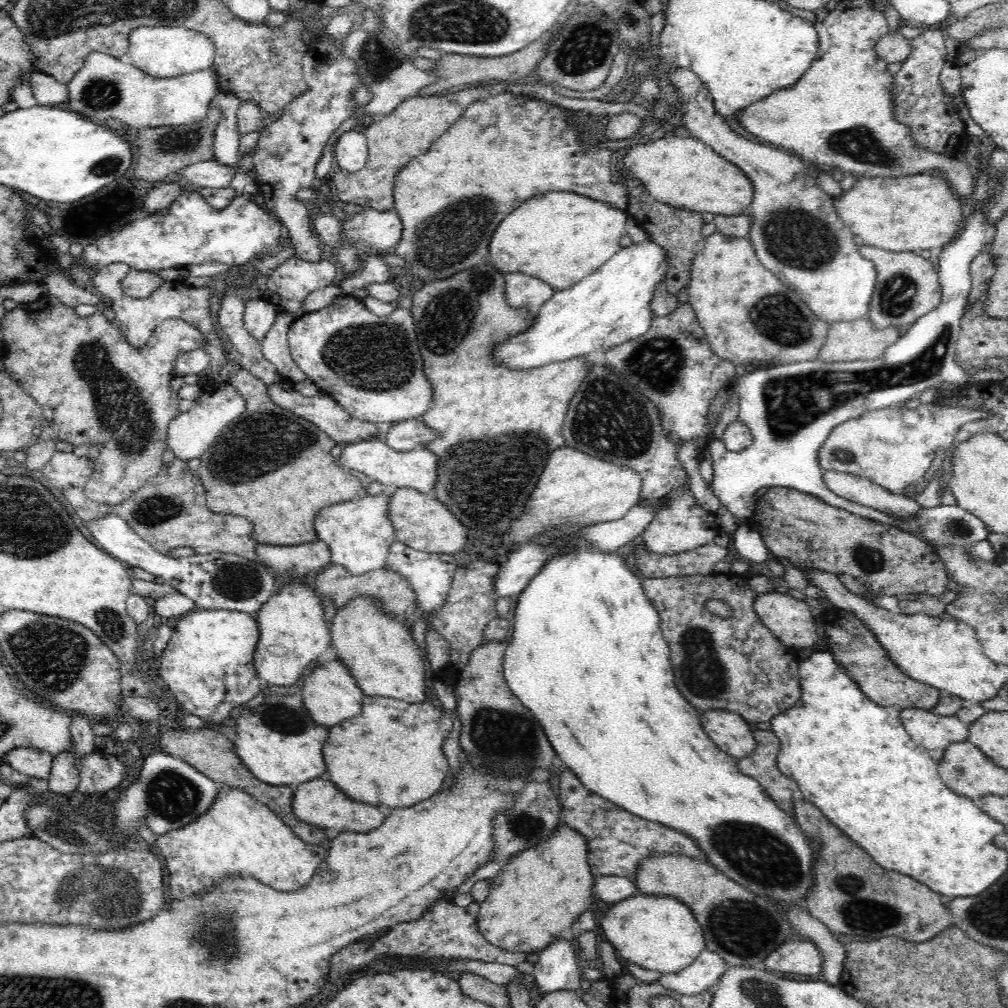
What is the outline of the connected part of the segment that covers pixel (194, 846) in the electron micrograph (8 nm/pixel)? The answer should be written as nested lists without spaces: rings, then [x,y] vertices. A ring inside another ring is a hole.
[[[222,785],[214,804],[194,822],[156,840],[168,870],[168,892],[174,900],[190,894],[206,894],[226,876],[252,876],[280,892],[296,892],[306,886],[328,850],[298,839],[278,815],[239,788]]]

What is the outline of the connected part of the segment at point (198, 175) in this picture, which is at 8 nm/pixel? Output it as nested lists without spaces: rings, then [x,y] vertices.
[[[214,160],[198,162],[180,169],[177,183],[199,188],[226,188],[231,186],[231,180],[238,171],[237,164],[227,166]]]

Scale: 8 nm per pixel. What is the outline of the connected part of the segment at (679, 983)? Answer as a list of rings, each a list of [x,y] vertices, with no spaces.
[[[704,949],[690,966],[672,974],[663,974],[658,978],[657,984],[688,996],[704,994],[713,991],[728,967],[717,952]]]

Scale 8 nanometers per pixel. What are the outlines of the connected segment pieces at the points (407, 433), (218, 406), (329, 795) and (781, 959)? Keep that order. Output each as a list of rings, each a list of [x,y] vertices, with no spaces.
[[[418,418],[391,423],[389,431],[381,435],[381,439],[390,448],[409,451],[416,447],[425,446],[426,443],[434,440],[435,436],[436,433]]]
[[[220,384],[212,392],[204,393],[196,399],[188,412],[181,412],[167,430],[167,446],[174,452],[175,458],[188,461],[200,458],[220,433],[246,410],[246,401],[230,384]]]
[[[310,780],[304,782],[294,788],[294,796],[292,801],[293,813],[302,821],[314,826],[322,826],[322,828],[336,828],[340,832],[350,830],[350,832],[366,832],[366,830],[374,830],[384,822],[384,814],[368,804],[360,804],[360,802],[352,802],[350,798],[346,798],[332,782],[328,780]]]
[[[812,941],[784,942],[766,956],[766,970],[818,976],[823,970],[823,954]]]

